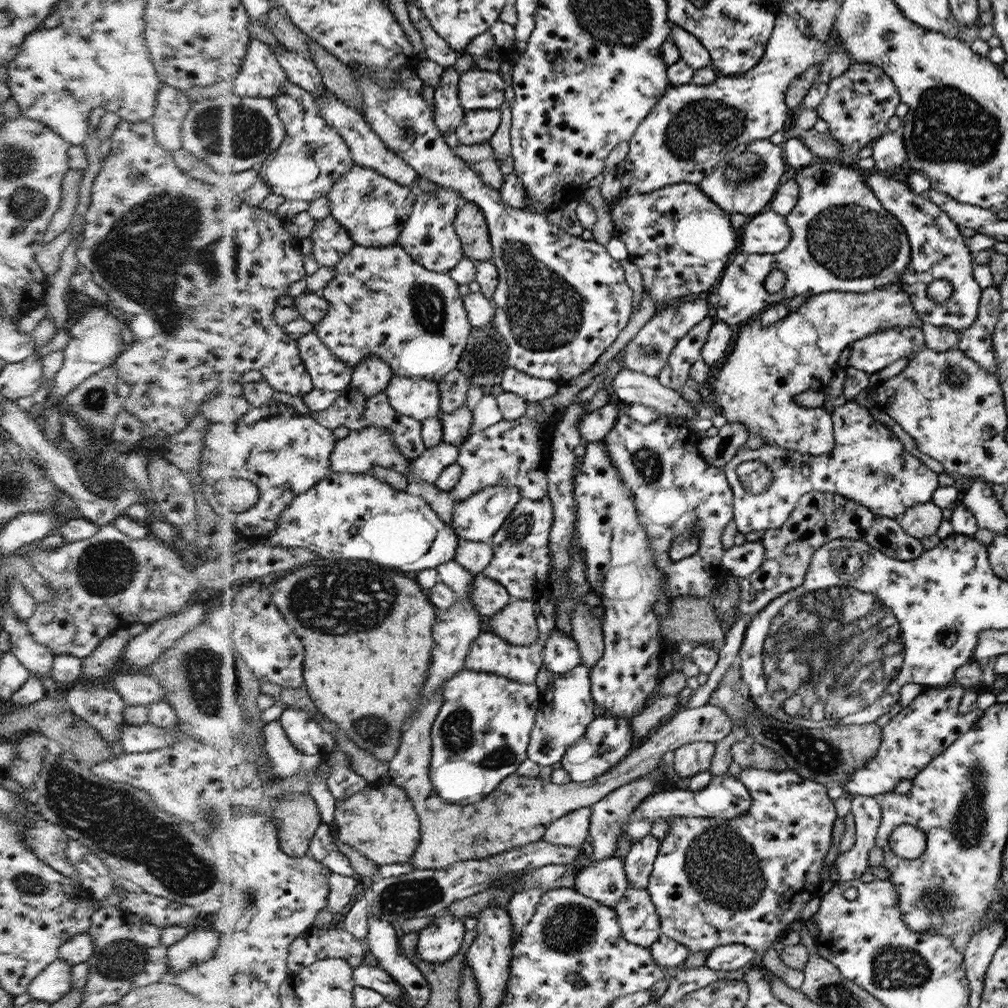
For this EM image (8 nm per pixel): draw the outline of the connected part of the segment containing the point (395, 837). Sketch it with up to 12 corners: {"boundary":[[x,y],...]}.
{"boundary":[[405,788],[337,801],[342,840],[378,865],[410,863],[423,839]]}

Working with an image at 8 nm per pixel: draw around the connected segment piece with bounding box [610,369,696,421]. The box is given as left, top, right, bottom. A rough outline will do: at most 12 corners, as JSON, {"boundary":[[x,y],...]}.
{"boundary":[[622,369],[610,388],[623,405],[649,406],[686,421],[695,417],[657,377]]}

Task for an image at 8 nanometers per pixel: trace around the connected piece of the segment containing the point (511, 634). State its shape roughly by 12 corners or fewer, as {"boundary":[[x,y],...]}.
{"boundary":[[513,599],[490,618],[506,642],[540,638],[535,599]]}

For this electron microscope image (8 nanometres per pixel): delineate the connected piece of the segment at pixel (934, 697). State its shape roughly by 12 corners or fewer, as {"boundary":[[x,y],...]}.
{"boundary":[[925,688],[881,728],[846,782],[877,797],[914,777],[981,719],[966,689]]}

